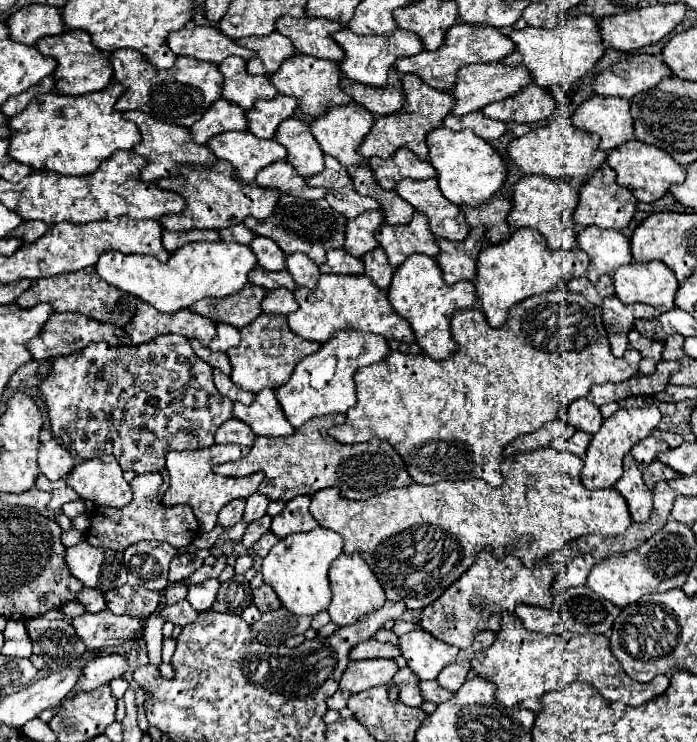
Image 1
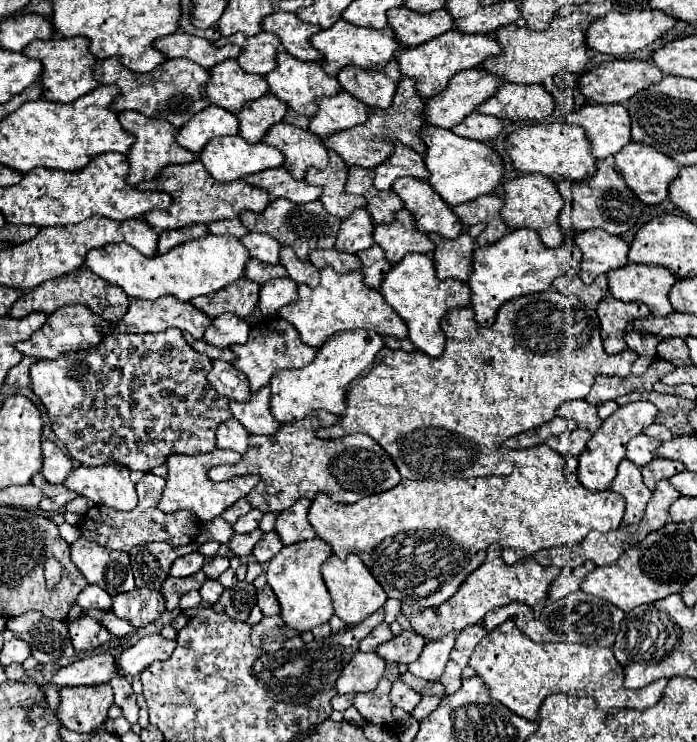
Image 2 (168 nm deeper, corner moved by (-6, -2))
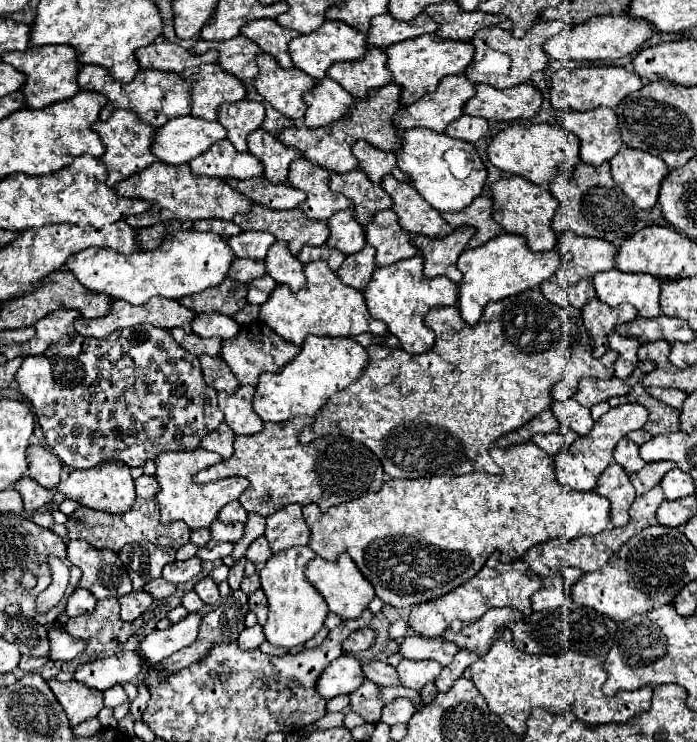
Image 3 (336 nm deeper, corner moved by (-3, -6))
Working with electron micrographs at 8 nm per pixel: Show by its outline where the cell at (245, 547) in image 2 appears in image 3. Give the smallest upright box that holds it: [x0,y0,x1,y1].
[197,540,233,562]

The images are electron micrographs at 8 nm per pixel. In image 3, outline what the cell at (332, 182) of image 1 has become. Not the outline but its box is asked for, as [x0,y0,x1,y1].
[287,158,351,222]

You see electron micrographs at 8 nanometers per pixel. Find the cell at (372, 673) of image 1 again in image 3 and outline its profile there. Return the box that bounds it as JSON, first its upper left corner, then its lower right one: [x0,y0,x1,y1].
[315,654,365,700]

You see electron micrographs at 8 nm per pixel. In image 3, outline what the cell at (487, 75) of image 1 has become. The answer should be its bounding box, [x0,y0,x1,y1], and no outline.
[391,76,475,132]

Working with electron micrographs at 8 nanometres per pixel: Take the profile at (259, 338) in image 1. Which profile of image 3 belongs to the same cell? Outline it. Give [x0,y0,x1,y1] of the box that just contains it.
[221,322,299,384]

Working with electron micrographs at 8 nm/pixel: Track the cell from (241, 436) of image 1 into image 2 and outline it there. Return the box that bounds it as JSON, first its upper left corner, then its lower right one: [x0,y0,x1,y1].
[216,418,248,454]

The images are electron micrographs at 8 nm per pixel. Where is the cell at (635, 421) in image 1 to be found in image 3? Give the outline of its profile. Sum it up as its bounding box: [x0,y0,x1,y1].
[553,404,647,490]

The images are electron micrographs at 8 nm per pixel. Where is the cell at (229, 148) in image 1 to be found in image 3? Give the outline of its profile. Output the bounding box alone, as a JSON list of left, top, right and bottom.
[189,140,263,180]

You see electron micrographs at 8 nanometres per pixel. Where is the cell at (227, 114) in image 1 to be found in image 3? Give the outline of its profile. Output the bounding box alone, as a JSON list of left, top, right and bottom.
[153,116,225,164]

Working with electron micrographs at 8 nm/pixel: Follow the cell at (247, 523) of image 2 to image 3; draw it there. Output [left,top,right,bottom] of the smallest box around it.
[209,520,243,542]

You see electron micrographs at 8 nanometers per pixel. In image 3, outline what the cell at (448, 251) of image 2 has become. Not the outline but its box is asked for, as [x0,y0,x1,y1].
[411,226,473,282]

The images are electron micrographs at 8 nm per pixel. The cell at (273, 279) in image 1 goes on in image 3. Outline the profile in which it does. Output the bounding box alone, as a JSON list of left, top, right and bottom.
[227,258,265,284]

